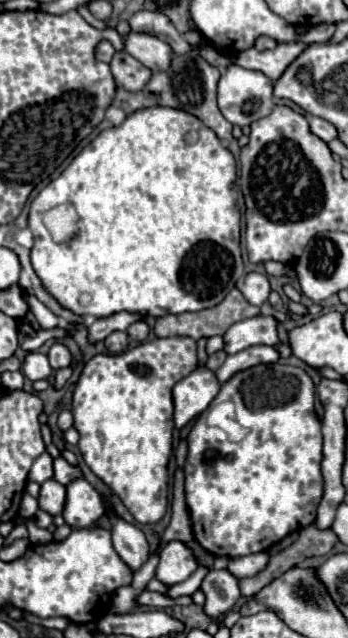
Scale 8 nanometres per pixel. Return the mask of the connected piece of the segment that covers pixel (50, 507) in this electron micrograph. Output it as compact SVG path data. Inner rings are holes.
M45 480L41 484L41 492L39 492L39 508L49 512L51 516L61 514L63 512L63 486L57 480Z

